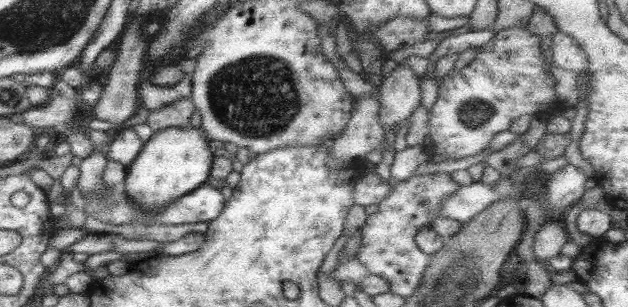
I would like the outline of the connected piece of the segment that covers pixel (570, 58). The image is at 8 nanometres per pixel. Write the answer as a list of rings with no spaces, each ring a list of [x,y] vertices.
[[[563,32],[553,36],[551,49],[553,50],[553,65],[557,68],[581,73],[586,70],[588,58],[585,51]]]

